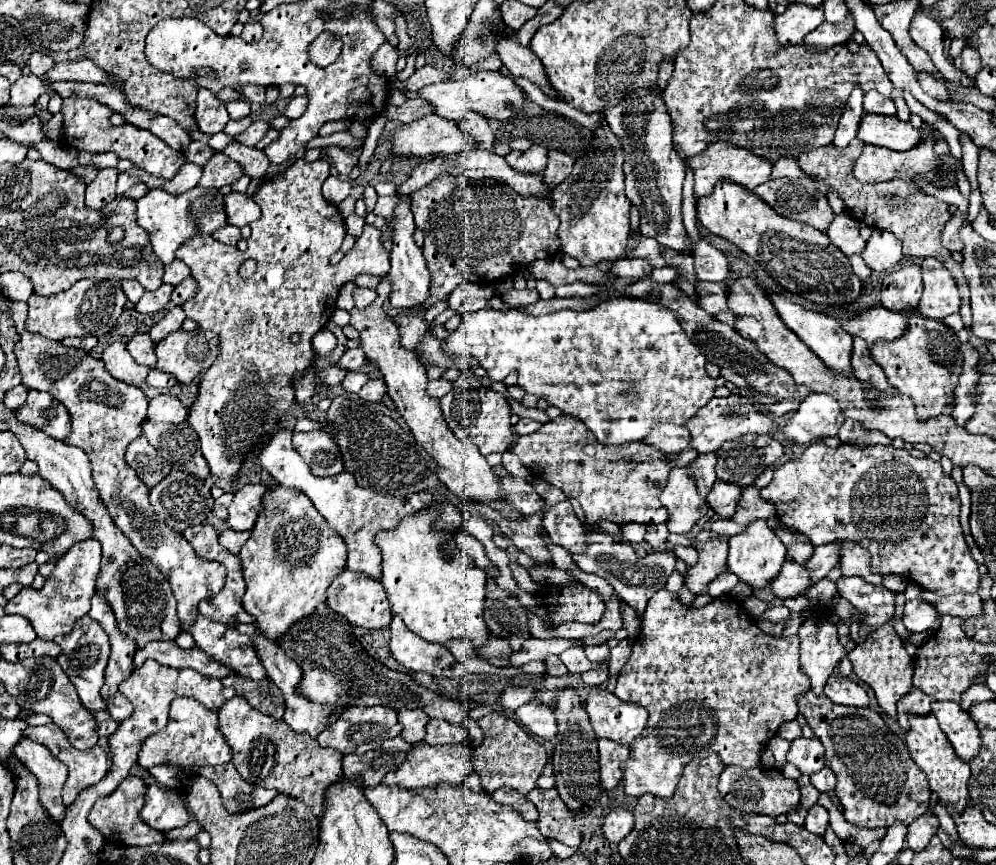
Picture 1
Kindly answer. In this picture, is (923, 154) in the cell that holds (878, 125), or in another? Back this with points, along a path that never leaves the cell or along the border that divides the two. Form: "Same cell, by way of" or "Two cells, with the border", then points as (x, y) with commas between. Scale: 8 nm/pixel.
Two cells, with the border (865, 145), (873, 144), (874, 146), (890, 148), (890, 150), (908, 151), (916, 148), (923, 140), (923, 129)

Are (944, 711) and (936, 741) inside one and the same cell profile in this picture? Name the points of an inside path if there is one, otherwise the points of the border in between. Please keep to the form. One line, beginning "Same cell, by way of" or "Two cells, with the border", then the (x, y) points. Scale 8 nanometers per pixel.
Two cells, with the border (931, 713), (938, 720), (938, 724), (946, 738), (950, 741), (952, 748), (954, 748), (956, 756), (959, 756), (962, 762), (969, 763)

